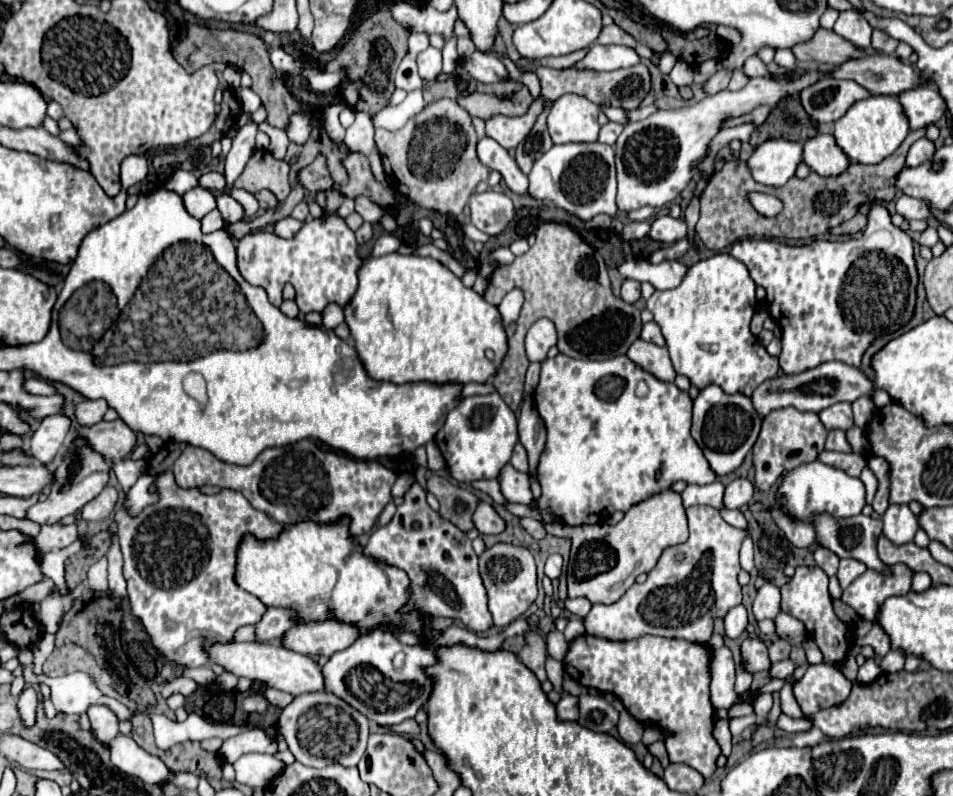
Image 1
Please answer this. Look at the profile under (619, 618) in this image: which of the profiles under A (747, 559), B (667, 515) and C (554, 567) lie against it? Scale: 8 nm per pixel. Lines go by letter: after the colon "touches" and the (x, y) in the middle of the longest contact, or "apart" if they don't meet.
A: touches (739, 550)
B: touches (676, 545)
C: apart

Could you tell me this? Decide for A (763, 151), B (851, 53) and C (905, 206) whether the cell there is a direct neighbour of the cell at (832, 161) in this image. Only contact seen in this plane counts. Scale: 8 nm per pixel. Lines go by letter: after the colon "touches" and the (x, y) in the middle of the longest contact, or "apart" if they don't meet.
A: touches (800, 152)
B: apart
C: apart

